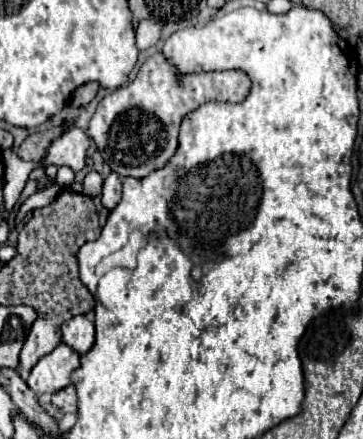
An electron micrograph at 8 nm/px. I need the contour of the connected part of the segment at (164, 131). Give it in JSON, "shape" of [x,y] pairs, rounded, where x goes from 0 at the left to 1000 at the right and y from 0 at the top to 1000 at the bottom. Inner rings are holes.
{"shape":[[[444,121],[410,130],[366,189],[333,194],[273,235],[240,303],[267,326],[284,362],[328,403],[399,403],[449,380],[488,339],[499,267],[565,230],[669,230],[691,185],[669,162],[609,162],[488,175]]]}

